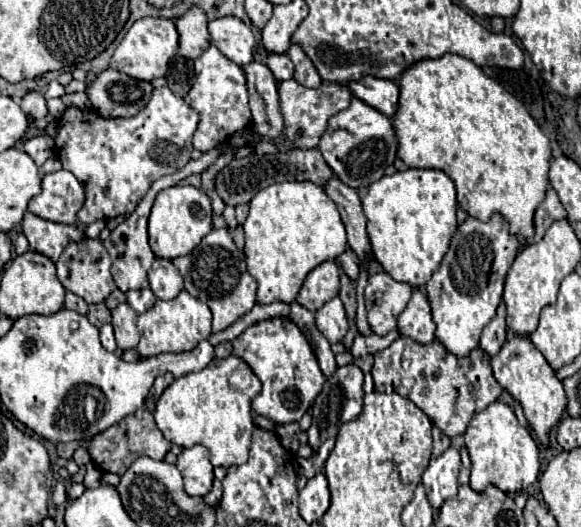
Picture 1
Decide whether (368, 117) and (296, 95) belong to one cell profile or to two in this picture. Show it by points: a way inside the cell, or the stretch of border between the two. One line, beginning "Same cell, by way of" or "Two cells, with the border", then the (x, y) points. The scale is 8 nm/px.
Two cells, with the border (318, 147), (320, 138), (326, 131), (329, 119), (338, 114), (338, 112), (345, 110), (350, 105), (353, 97)

